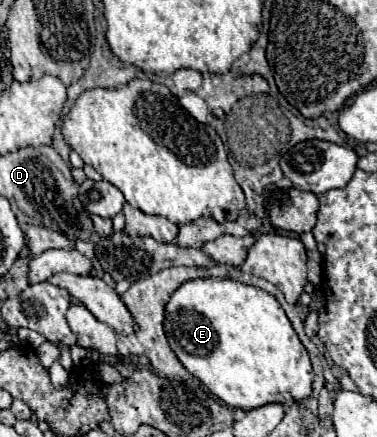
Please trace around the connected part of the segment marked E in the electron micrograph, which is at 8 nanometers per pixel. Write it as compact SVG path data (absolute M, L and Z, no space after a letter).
M228 278L186 280L166 304L164 332L182 366L230 408L252 410L268 402L300 402L310 396L308 352L278 300L260 288Z

